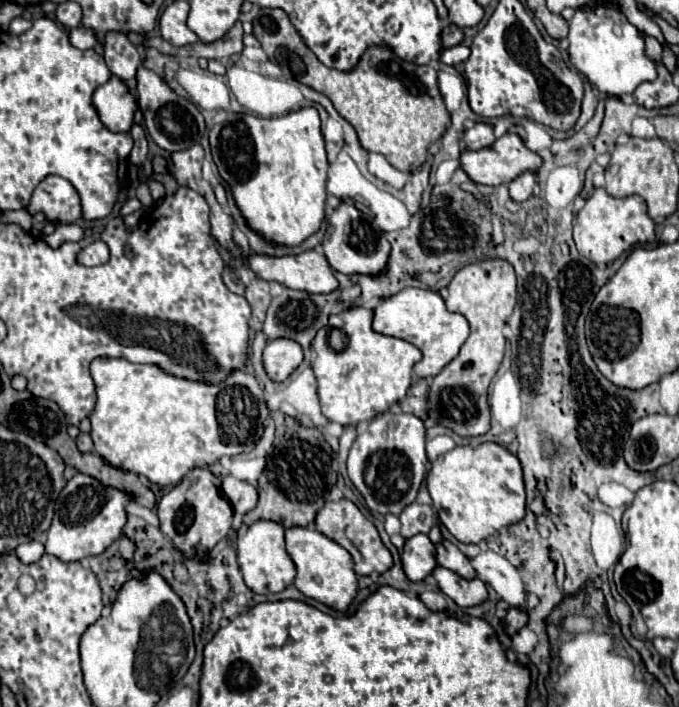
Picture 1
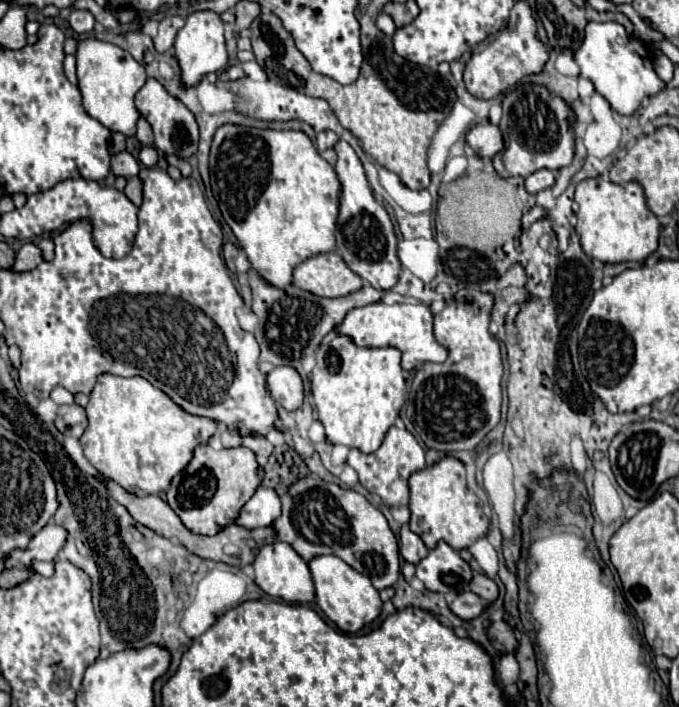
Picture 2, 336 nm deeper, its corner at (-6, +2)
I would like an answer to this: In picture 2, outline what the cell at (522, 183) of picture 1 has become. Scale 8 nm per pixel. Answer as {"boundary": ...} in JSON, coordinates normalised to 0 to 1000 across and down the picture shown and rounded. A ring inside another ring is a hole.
{"boundary":[[[791,240],[791,243],[785,243],[782,249],[773,252],[773,269],[779,274],[791,274],[803,266],[811,266],[814,257],[817,257],[817,249],[814,249],[811,240]]]}

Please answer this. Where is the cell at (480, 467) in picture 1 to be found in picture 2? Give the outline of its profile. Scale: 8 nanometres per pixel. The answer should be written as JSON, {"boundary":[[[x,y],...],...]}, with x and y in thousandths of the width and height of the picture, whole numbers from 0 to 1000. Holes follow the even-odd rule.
{"boundary":[[[655,645],[638,659],[629,659],[617,668],[608,668],[602,676],[602,693],[605,693],[605,747],[614,752],[629,775],[638,775],[644,764],[655,764],[658,769],[667,769],[667,775],[682,778],[697,769],[697,764],[717,755],[720,733],[714,730],[705,704],[697,693],[691,693],[685,682],[685,656],[667,645]]]}

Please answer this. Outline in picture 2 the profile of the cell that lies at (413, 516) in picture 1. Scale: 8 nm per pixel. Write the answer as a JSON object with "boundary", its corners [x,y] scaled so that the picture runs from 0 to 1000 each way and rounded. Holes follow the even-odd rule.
{"boundary":[[[594,741],[591,744],[591,786],[599,792],[599,795],[608,795],[614,798],[614,792],[623,792],[629,786],[632,775],[626,772],[626,767],[620,764],[617,755],[611,755],[602,741]]]}

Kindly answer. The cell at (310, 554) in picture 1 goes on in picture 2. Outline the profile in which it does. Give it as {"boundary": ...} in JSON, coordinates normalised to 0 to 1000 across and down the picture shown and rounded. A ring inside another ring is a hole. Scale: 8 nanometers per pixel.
{"boundary":[[[464,786],[455,792],[455,806],[464,823],[464,849],[473,863],[490,877],[505,894],[526,894],[538,883],[546,883],[561,866],[561,846],[558,837],[549,832],[546,820],[505,795],[499,786]]]}

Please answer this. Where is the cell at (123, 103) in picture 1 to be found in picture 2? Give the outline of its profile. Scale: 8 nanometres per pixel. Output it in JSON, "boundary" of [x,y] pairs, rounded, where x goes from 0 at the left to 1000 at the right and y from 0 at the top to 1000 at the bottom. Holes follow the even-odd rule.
{"boundary":[[[128,54],[116,59],[113,68],[113,110],[116,127],[122,133],[122,153],[131,164],[146,170],[163,187],[178,187],[184,192],[199,190],[199,178],[205,170],[205,156],[199,153],[199,133],[216,113],[214,96],[190,79],[190,74],[178,71],[163,59],[152,59],[143,54]]]}

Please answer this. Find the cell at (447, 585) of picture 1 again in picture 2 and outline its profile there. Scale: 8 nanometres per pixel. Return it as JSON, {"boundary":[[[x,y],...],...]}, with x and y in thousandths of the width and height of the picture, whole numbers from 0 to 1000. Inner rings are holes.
{"boundary":[[[679,837],[673,840],[673,846],[664,851],[664,863],[670,871],[676,871],[679,877],[697,877],[711,866],[711,851],[703,840],[697,837]]]}

